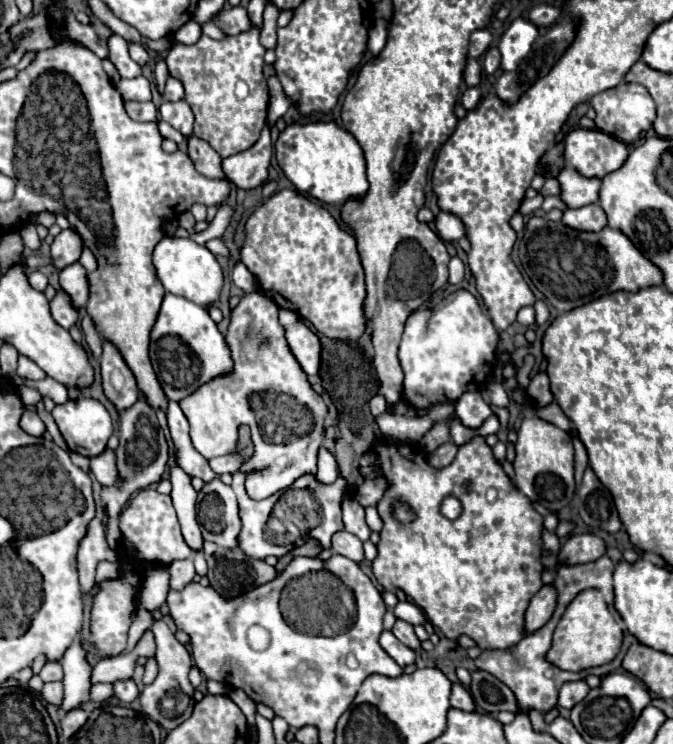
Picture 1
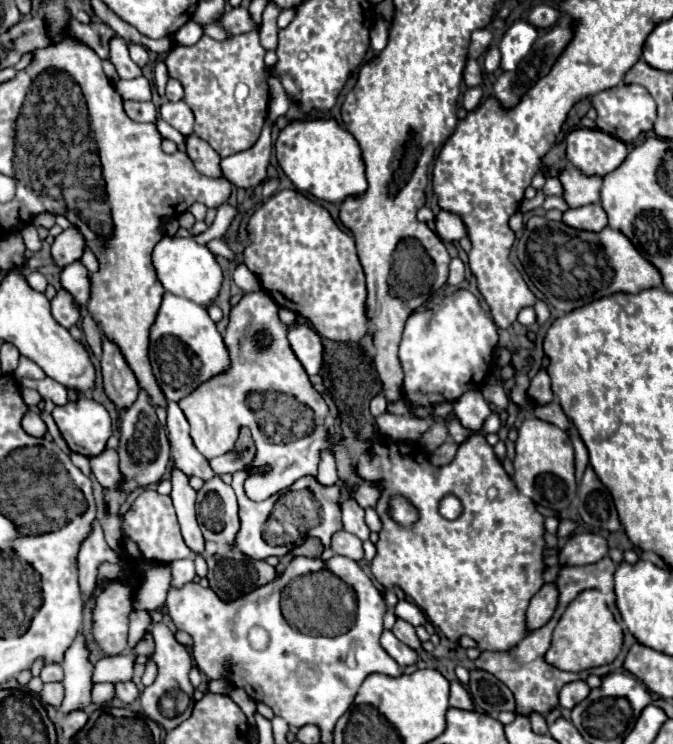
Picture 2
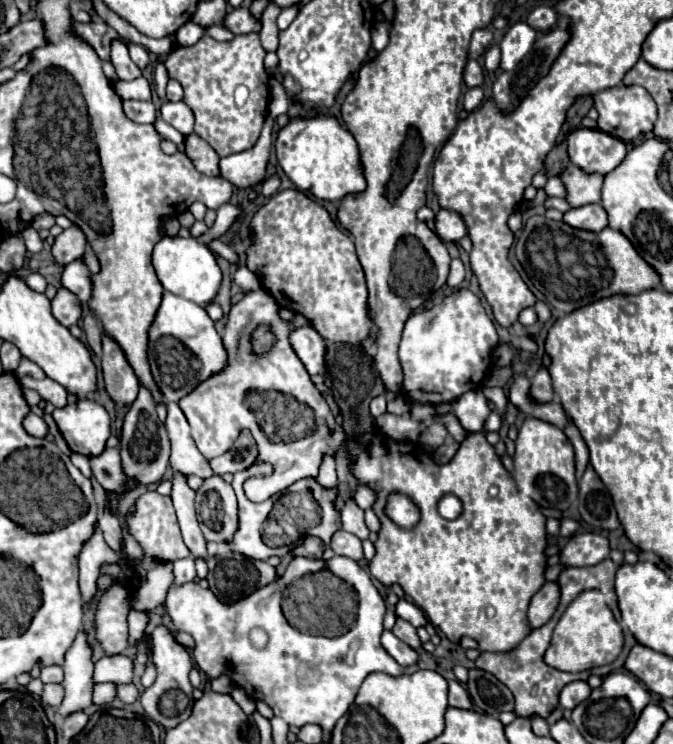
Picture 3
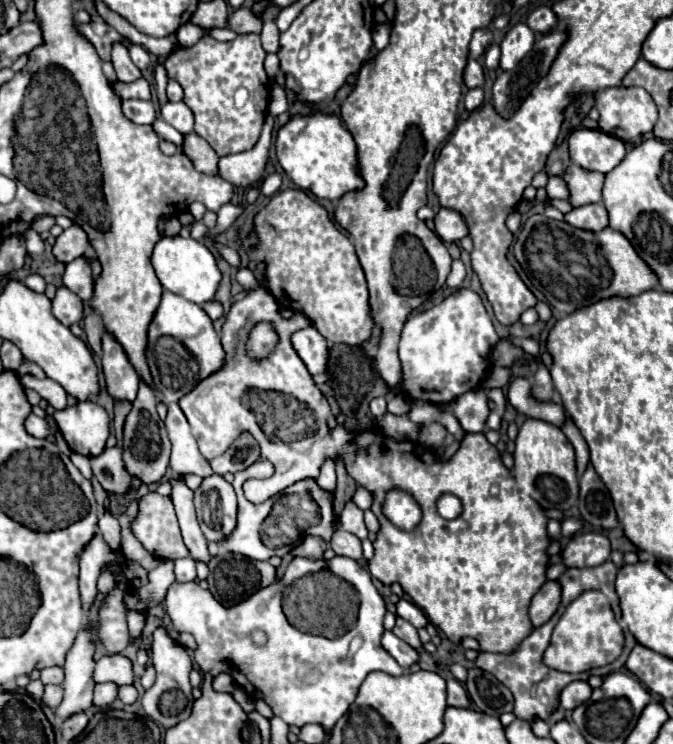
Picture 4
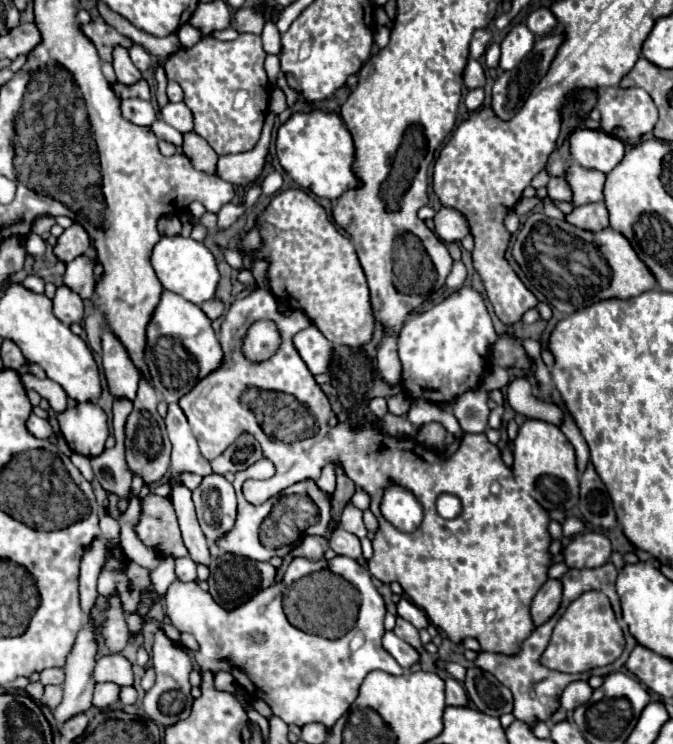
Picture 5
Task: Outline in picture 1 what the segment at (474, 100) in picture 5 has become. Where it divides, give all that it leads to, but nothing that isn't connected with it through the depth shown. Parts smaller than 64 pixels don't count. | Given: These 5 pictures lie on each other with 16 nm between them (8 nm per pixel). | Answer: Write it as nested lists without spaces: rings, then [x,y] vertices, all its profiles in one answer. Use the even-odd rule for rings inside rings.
[[[468,88],[468,90],[464,92],[464,96],[462,96],[462,106],[464,106],[466,110],[472,110],[472,108],[478,106],[480,98],[482,98],[482,90],[480,90],[480,88]]]

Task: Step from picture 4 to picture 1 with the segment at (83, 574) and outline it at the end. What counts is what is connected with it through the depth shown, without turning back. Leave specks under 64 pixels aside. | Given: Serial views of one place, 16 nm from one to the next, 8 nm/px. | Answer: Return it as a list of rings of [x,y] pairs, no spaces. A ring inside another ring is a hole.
[[[98,518],[90,522],[88,534],[80,542],[78,550],[78,572],[80,572],[80,586],[82,592],[92,592],[96,586],[96,566],[98,562],[108,560],[108,562],[118,562],[118,552],[114,552],[106,540],[104,540],[104,530]]]

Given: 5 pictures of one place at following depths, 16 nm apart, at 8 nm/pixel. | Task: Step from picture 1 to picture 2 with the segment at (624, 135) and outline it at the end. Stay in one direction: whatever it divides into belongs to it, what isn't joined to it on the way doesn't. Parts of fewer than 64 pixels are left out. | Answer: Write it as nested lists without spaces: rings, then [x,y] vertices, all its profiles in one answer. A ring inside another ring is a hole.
[[[620,82],[618,86],[592,96],[592,104],[598,112],[598,118],[596,118],[598,128],[610,136],[616,136],[622,142],[634,142],[640,134],[650,132],[656,120],[656,102],[648,94],[648,90],[638,84]]]

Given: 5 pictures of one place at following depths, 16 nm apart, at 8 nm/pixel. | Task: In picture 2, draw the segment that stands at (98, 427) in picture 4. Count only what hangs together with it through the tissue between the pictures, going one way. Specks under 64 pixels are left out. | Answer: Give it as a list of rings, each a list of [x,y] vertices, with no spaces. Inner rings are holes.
[[[80,398],[52,412],[68,448],[82,456],[98,456],[112,434],[112,420],[102,404]]]

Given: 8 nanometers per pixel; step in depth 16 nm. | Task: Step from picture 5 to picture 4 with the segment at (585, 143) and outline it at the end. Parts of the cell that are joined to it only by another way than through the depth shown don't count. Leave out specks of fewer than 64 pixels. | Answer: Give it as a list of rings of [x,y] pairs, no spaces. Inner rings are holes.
[[[580,128],[574,130],[568,138],[570,144],[570,158],[586,170],[598,170],[608,174],[626,154],[624,142],[602,132],[602,130],[588,130]]]

